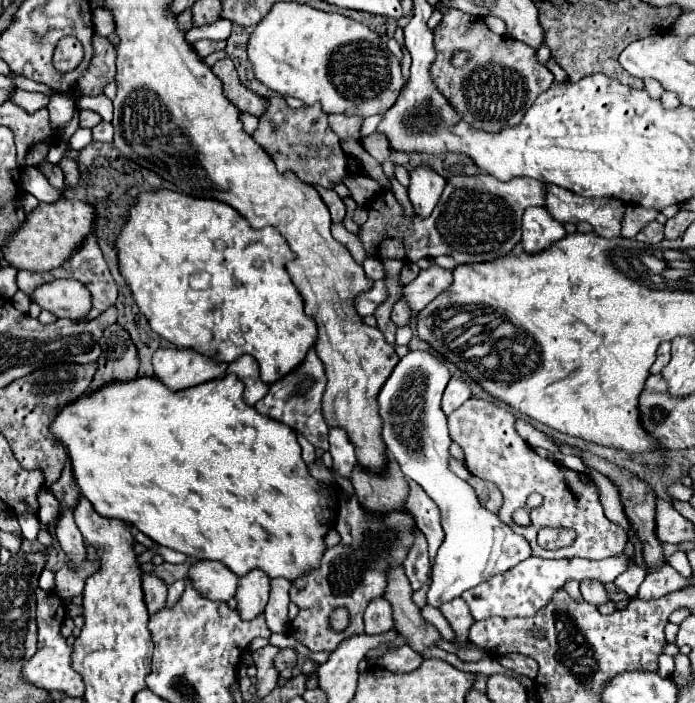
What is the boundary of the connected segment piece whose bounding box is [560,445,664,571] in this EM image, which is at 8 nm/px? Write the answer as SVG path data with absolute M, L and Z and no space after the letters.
M562 445L560 449L562 449L564 453L568 453L568 455L578 455L588 469L594 469L594 471L606 475L606 477L618 487L624 513L626 513L632 529L638 533L638 537L640 537L640 541L642 541L642 545L644 545L644 551L642 551L642 553L644 553L644 561L652 567L652 571L658 569L658 567L662 567L662 565L664 565L664 563L662 563L662 561L664 561L664 553L662 553L662 545L660 545L660 541L656 539L656 533L654 533L654 527L656 527L656 523L654 523L656 493L652 491L652 487L650 487L648 483L644 483L642 479L638 479L638 477L636 477L634 473L630 473L628 469L622 469L622 467L618 467L618 465L614 465L614 463L610 463L610 461L594 455L594 453L586 453L586 451L580 451L580 449L576 449L576 447L568 447L568 445Z

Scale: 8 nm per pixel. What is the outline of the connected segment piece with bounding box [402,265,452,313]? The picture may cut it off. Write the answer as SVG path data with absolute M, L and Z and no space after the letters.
M432 265L430 269L420 271L420 275L402 289L402 297L410 305L410 309L420 313L428 303L432 303L432 299L436 299L442 291L446 291L450 283L452 271Z

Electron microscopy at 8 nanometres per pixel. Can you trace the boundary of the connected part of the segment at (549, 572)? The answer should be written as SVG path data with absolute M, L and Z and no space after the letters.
M616 555L610 559L600 559L600 561L590 561L590 559L540 559L540 557L530 557L516 565L514 569L508 569L506 573L500 573L478 587L472 587L470 591L462 593L462 599L468 603L472 617L478 619L488 619L494 615L500 617L532 617L536 611L540 611L550 597L560 589L568 579L598 579L600 583L612 583L622 571L630 567L632 559L626 555Z

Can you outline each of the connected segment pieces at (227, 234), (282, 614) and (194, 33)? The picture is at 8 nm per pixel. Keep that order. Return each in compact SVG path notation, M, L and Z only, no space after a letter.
M158 189L154 193L142 193L138 197L138 203L130 207L128 211L128 223L124 225L118 241L116 241L116 249L118 249L118 261L120 261L120 271L126 277L130 289L132 289L132 297L136 299L140 311L144 313L144 317L148 319L152 331L156 331L162 339L166 339L168 343L180 347L180 349L194 349L200 351L202 355L216 355L218 363L232 363L238 355L252 355L258 361L260 367L260 375L264 383L276 383L278 379L282 379L282 375L288 375L290 371L294 371L294 367L298 367L298 363L302 363L302 359L306 359L308 351L316 345L316 321L314 317L304 313L304 299L298 293L298 289L294 287L288 271L286 271L286 263L290 259L294 259L294 253L290 251L286 239L274 229L274 227L264 227L264 229L252 229L246 219L242 215L238 215L238 211L234 211L230 205L222 203L222 201L214 201L214 199L196 199L190 195L182 195L176 191L168 191L168 189Z
M272 579L272 591L270 591L270 601L266 605L266 625L272 633L284 633L288 629L288 589L292 583L286 579Z
M218 19L216 23L210 23L210 25L204 25L204 27L192 27L184 39L194 45L198 39L212 39L212 41L218 41L218 39L228 39L230 35L230 29L232 29L232 23L228 19Z

